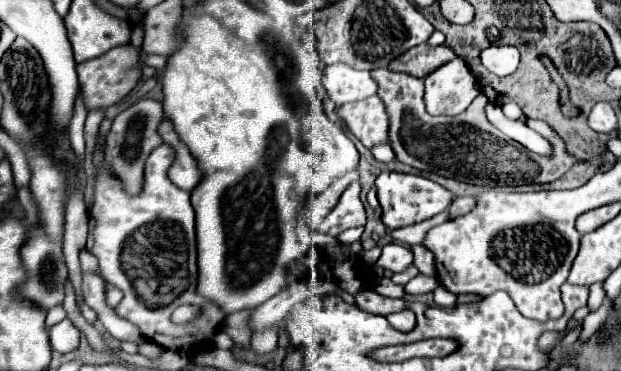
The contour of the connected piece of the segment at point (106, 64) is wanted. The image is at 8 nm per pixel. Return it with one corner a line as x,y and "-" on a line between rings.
118,46
98,58
78,64
78,78
80,78
80,86
82,86
82,94
84,94
84,102
88,110
108,108
116,104
118,100
122,100
136,86
140,78
138,64
140,64
140,52
134,50
132,46

